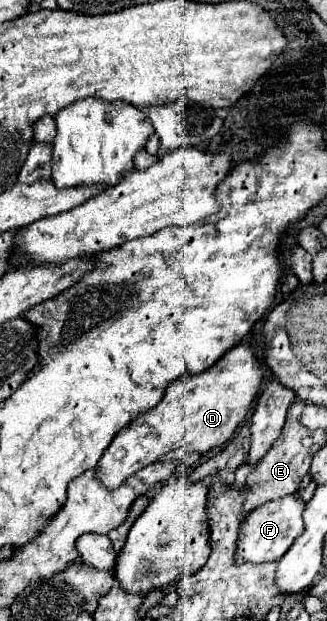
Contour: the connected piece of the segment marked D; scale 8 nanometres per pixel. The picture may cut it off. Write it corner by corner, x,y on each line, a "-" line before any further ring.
248,340
236,344
206,372
180,376
166,388
164,398
156,408
142,412
142,416
136,416
126,428
122,428
122,432
118,432
118,436
114,436
102,454
102,460
98,460
96,476
104,486
118,488
128,476
180,446
198,454
222,448
248,418
252,402
260,392
262,378
262,366

